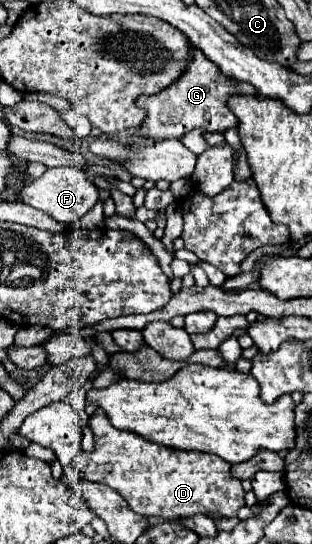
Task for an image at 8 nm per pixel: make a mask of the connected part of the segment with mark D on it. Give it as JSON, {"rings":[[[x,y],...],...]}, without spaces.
{"rings":[[[101,410],[89,418],[89,428],[95,434],[95,450],[81,450],[77,454],[77,470],[85,480],[105,484],[119,492],[133,512],[165,520],[183,520],[195,514],[219,514],[221,518],[233,518],[237,516],[237,510],[245,506],[241,480],[231,474],[231,464],[225,464],[219,456],[169,450],[133,432],[117,430]]]}

